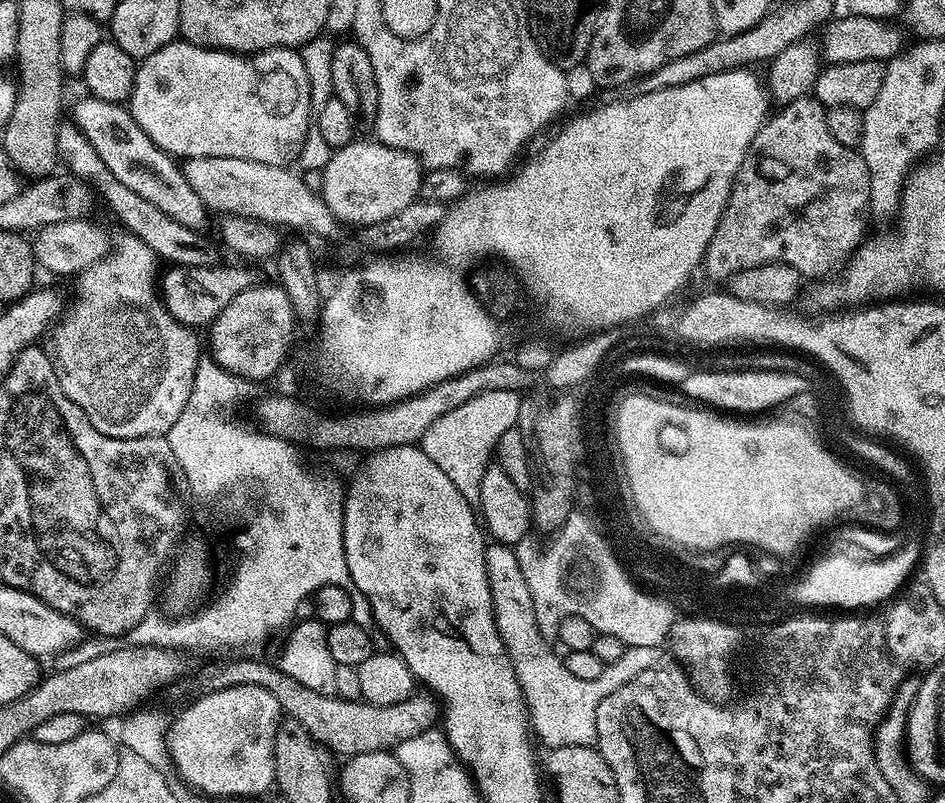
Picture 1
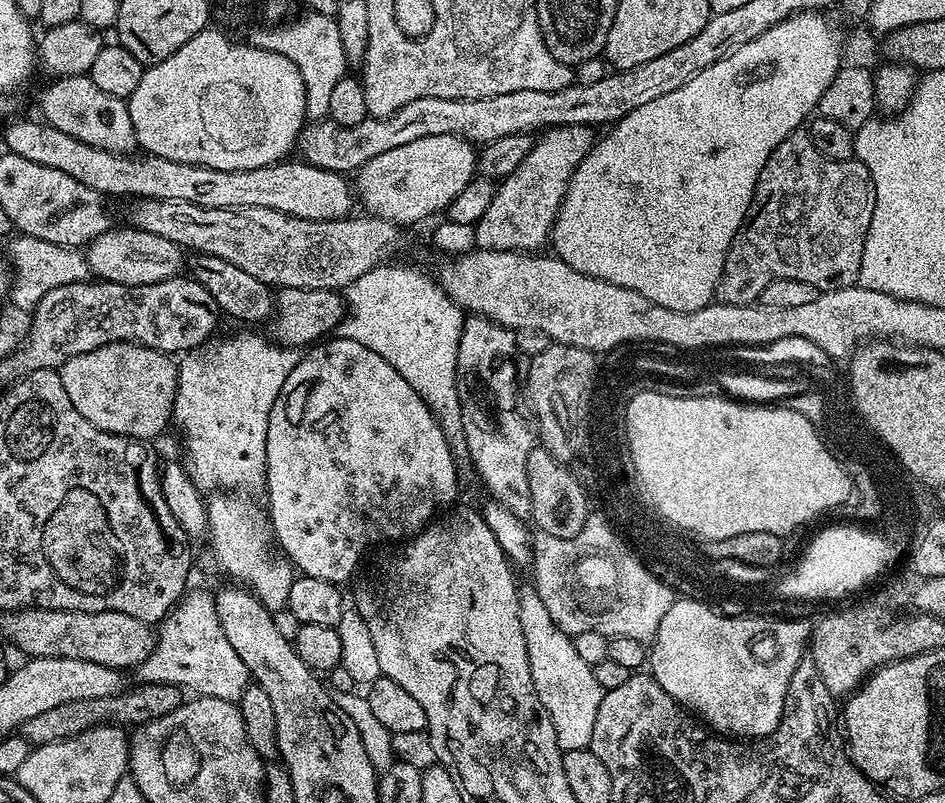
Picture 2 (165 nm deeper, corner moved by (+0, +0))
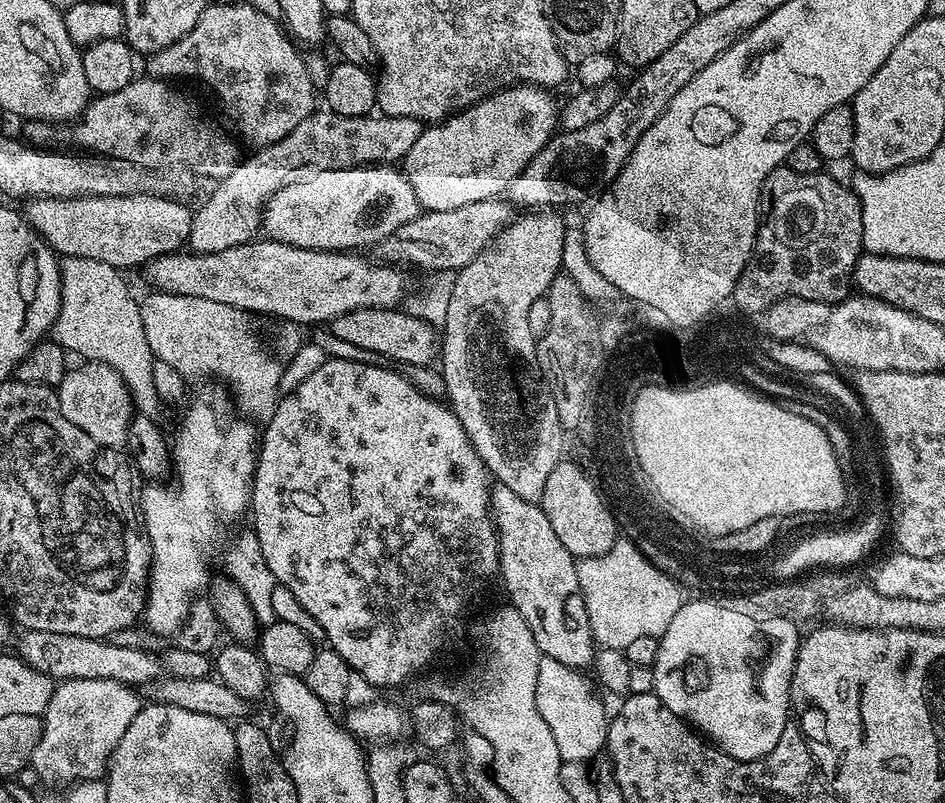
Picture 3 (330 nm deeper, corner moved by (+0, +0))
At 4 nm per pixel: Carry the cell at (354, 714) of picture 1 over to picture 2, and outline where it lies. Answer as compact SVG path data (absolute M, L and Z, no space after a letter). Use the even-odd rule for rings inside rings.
M140 684L136 688L129 687L122 694L110 698L98 698L86 702L62 702L62 706L54 706L30 718L22 729L22 735L29 745L49 744L69 740L71 736L82 734L98 724L115 724L117 726L139 726L149 724L151 720L170 714L182 702L181 689L175 684Z

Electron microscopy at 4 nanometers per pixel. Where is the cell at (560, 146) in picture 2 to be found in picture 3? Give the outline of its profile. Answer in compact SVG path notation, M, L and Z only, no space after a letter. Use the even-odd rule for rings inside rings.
M524 214L521 215L524 216L521 220L520 217L513 219L512 223L506 225L496 235L495 240L488 245L488 248L482 250L482 254L478 254L478 258L474 258L474 262L470 262L465 268L461 268L459 272L455 273L450 290L450 306L446 310L446 318L442 325L442 345L438 357L438 364L444 373L444 381L446 382L447 403L458 418L458 422L462 422L462 430L466 430L474 450L480 455L485 466L488 467L489 473L499 483L510 486L510 490L514 490L514 494L518 494L518 498L526 498L526 502L531 504L540 503L542 490L546 490L546 481L550 478L550 470L554 470L554 466L562 463L566 456L566 429L560 423L558 406L554 402L552 391L544 383L544 375L538 366L538 358L536 357L538 337L530 334L530 306L534 306L534 302L538 302L547 293L550 282L554 282L554 278L561 275L562 272L560 263L562 262L566 223L564 224L560 217L552 215L556 214Z

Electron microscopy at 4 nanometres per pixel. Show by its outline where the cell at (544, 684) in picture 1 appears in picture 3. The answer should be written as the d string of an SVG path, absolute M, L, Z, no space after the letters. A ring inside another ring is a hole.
M543 657L538 666L536 701L542 722L546 722L550 734L554 734L554 743L558 746L561 761L588 764L605 751L610 712L604 709L600 701L601 693L594 687L593 681L589 677L588 681L584 675L583 671L562 666L562 662L554 658Z

